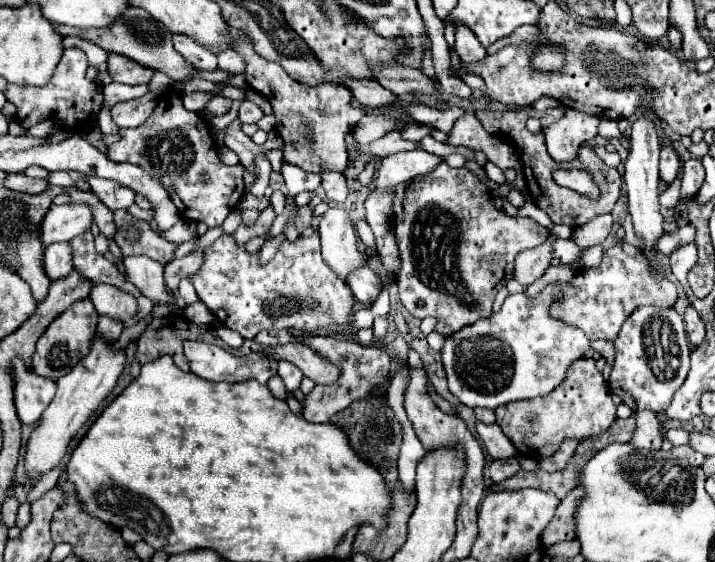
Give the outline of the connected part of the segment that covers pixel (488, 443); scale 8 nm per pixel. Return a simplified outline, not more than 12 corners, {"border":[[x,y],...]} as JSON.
{"border":[[477,421],[477,435],[493,459],[517,455],[495,423]]}

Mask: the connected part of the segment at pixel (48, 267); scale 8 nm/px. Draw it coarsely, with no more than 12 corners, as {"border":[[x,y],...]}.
{"border":[[49,245],[43,265],[49,279],[71,273],[71,245]]}

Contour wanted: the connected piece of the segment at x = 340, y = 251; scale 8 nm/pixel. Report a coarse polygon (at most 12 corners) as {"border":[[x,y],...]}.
{"border":[[343,209],[321,215],[323,259],[341,279],[367,259]]}

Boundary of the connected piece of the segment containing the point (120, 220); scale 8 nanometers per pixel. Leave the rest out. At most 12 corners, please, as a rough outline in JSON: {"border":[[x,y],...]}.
{"border":[[127,209],[113,211],[123,257],[171,261],[175,243]]}

